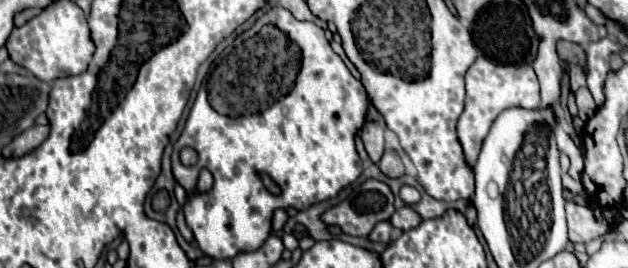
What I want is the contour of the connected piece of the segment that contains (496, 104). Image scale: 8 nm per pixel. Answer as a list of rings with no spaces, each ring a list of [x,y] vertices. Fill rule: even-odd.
[[[480,55],[466,73],[466,109],[462,111],[456,125],[458,141],[464,149],[464,157],[470,167],[476,165],[482,141],[488,135],[498,113],[512,107],[522,109],[540,107],[540,85],[534,69],[530,65],[496,65],[494,61],[488,61],[484,55]]]

